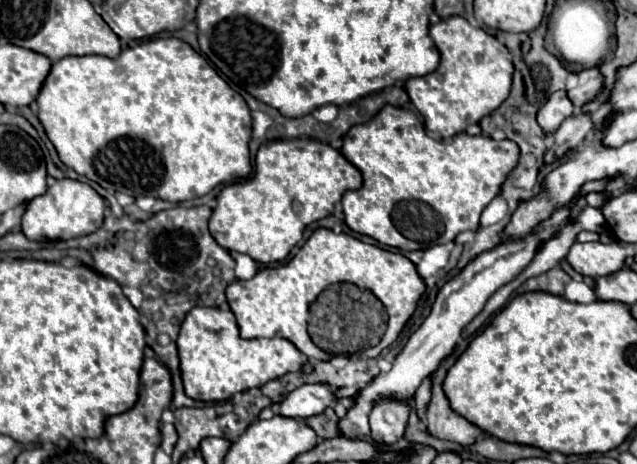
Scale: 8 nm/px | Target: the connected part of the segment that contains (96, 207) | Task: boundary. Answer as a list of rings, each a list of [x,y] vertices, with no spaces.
[[[56,180],[44,196],[34,198],[24,216],[22,216],[22,232],[28,240],[70,240],[78,236],[86,236],[96,232],[104,222],[104,200],[102,196],[84,182],[78,180]]]

